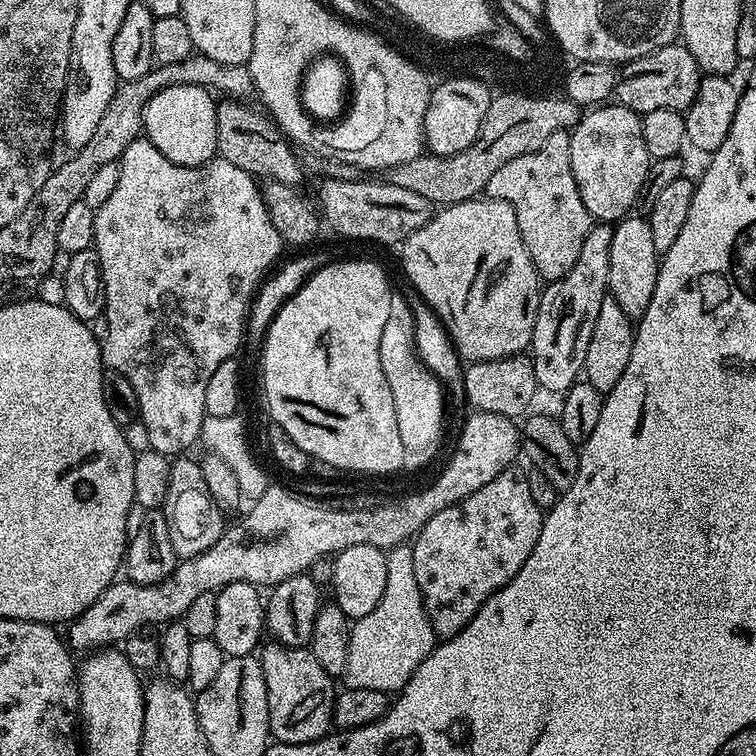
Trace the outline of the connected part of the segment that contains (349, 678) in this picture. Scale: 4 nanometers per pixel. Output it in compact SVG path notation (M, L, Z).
M411 547L389 548L386 552L386 591L378 606L366 614L366 618L355 621L348 634L348 653L346 654L346 672L342 680L347 687L362 687L378 690L387 694L399 693L406 686L408 679L418 670L418 666L436 647L438 637L430 618L424 609L422 594L418 590L418 578L414 578L414 558Z

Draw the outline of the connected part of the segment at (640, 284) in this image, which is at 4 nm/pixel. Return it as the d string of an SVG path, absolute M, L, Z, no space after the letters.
M629 214L612 228L608 292L611 300L618 302L626 315L639 318L646 314L646 306L650 306L650 298L654 298L661 259L661 253L654 250L654 238L643 215Z

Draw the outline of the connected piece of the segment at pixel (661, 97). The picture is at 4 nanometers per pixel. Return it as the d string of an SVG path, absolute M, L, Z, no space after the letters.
M673 42L654 50L637 60L627 61L619 69L616 78L615 103L638 113L650 110L686 110L698 94L702 79L700 68L694 62L694 54L683 43Z

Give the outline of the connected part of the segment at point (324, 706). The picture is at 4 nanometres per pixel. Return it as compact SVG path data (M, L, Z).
M268 642L259 649L258 659L266 678L272 740L281 744L312 744L329 735L338 688L332 685L333 677L322 670L318 658L314 658L311 647L288 648L285 644Z

